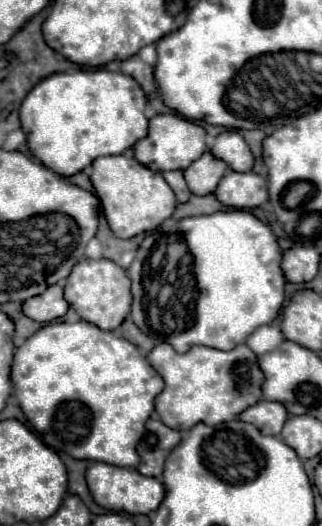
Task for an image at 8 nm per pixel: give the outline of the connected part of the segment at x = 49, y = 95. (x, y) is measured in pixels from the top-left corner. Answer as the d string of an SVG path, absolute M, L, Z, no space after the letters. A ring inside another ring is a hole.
M104 68L98 70L78 70L72 74L58 72L42 82L38 82L20 106L22 130L28 138L30 152L50 170L60 176L74 176L88 168L98 156L122 154L126 148L132 148L148 132L148 118L144 116L146 94L136 84L134 78L122 72L110 72Z

